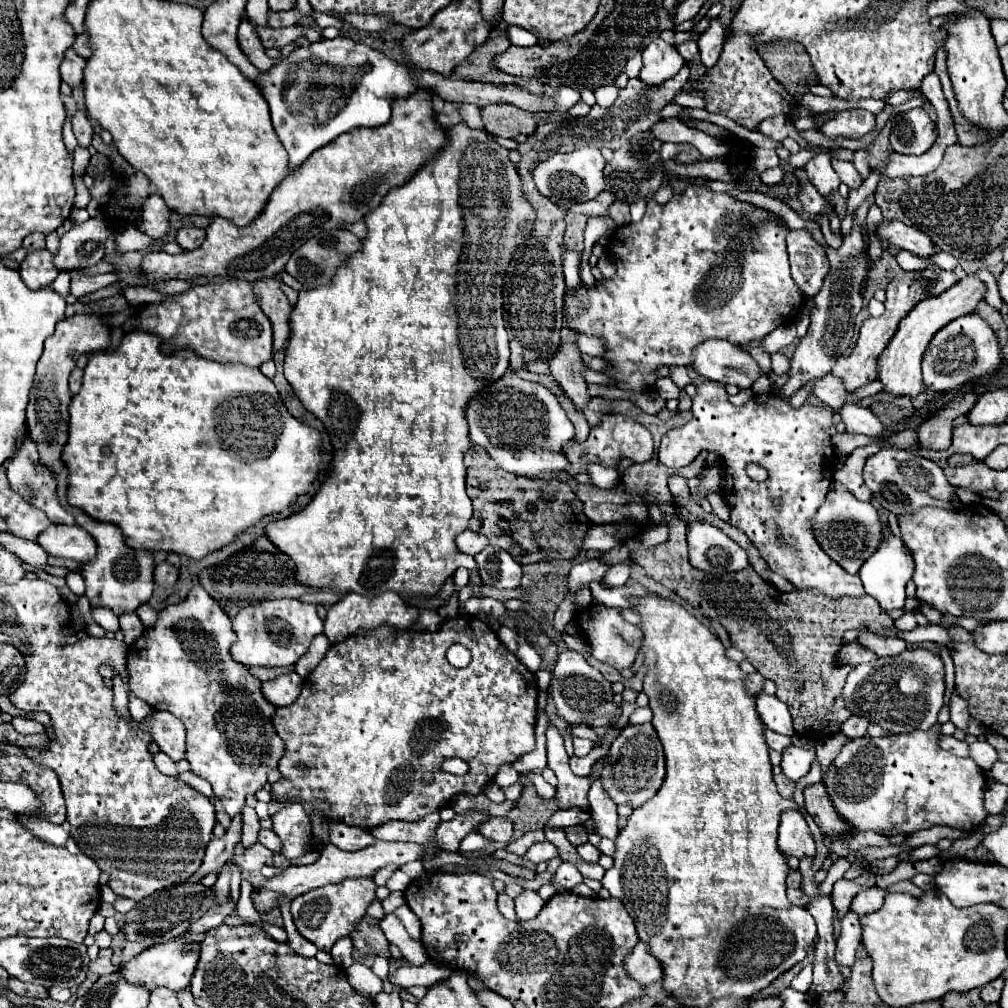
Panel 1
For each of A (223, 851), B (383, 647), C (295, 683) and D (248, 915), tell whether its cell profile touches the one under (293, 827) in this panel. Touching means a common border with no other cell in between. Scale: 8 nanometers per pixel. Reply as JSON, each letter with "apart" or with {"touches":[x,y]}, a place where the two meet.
{"A":"apart","B":{"touches":[300,805]},"C":"apart","D":"apart"}

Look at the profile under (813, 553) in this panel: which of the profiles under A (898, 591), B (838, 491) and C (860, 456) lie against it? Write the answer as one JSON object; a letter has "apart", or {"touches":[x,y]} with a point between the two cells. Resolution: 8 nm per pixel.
{"A":{"touches":[862,583]},"B":{"touches":[817,539]},"C":{"touches":[833,473]}}

